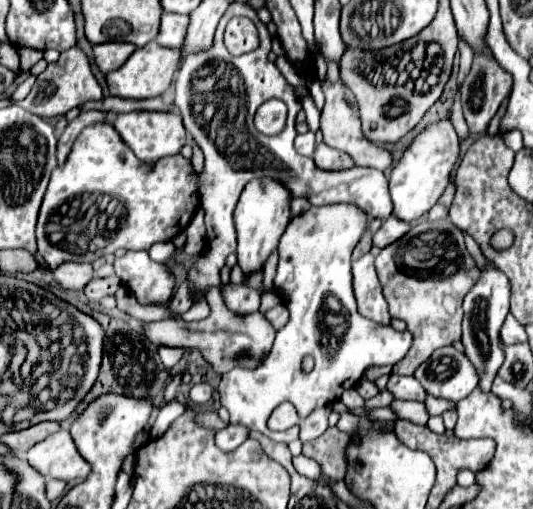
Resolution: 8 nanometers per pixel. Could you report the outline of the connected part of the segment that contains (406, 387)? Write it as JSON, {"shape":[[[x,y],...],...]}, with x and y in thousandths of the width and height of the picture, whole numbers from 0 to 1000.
{"shape":[[[735,735],[728,747],[728,766],[739,774],[739,782],[750,786],[799,786],[799,766],[777,739],[747,739]]]}

